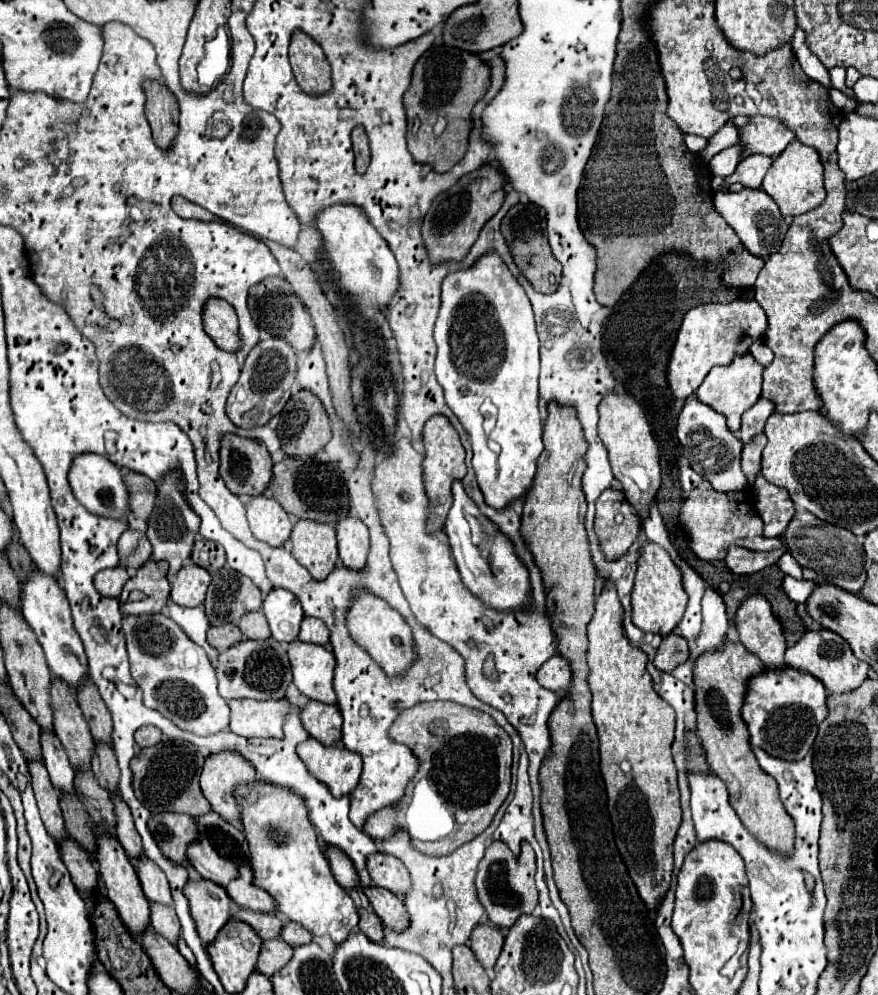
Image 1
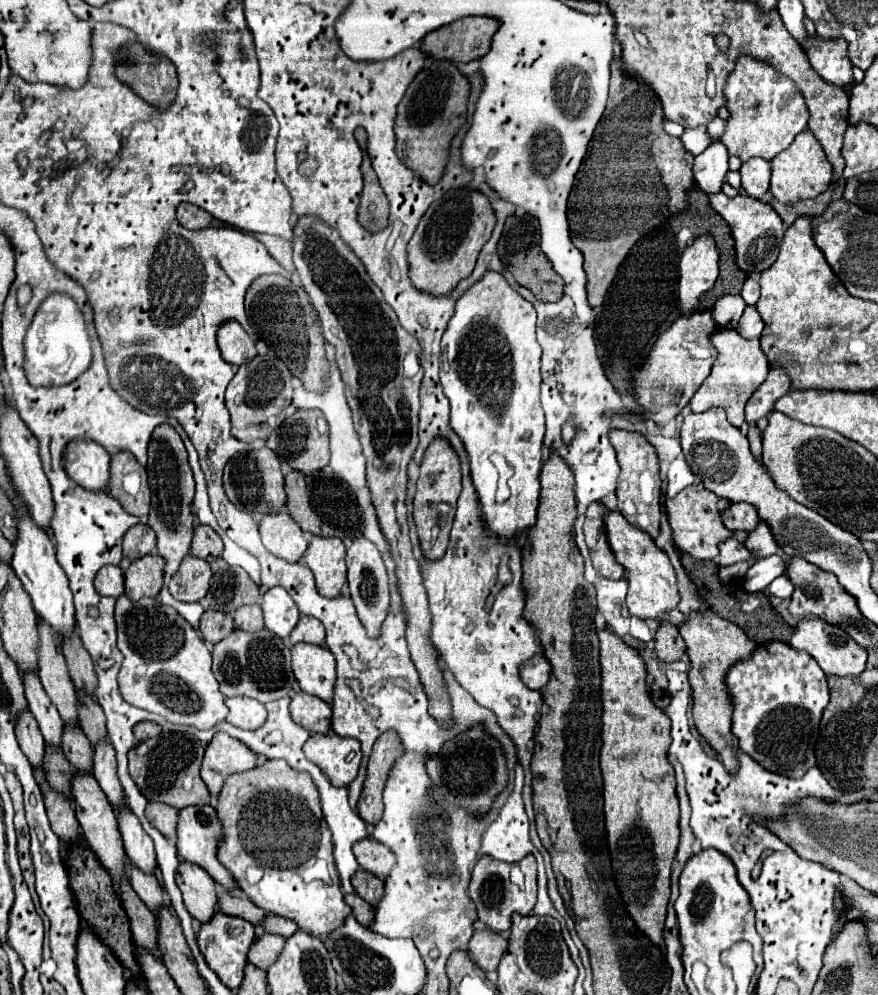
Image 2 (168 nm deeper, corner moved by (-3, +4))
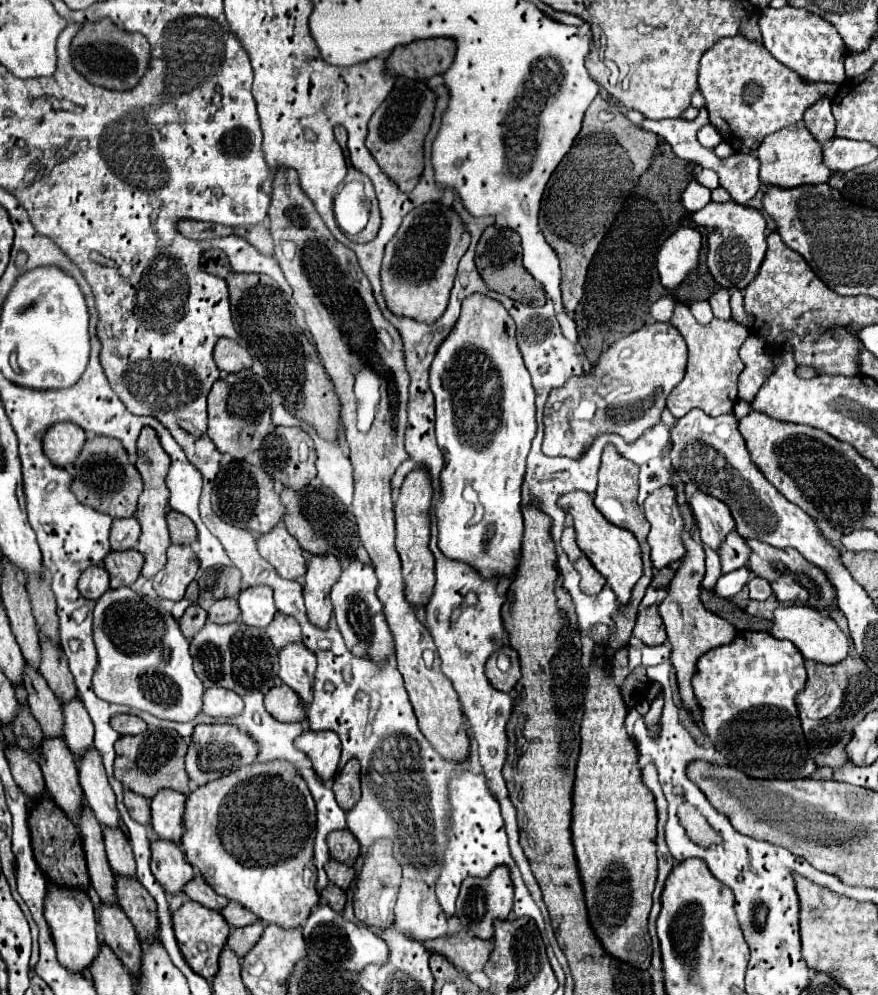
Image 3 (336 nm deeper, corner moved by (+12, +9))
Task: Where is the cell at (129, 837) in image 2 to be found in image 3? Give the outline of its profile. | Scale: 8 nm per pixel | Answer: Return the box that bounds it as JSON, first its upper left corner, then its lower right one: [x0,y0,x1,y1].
[80,750,120,828]

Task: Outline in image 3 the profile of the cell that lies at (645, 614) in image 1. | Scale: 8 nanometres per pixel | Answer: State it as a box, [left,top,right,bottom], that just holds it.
[560,492,642,606]

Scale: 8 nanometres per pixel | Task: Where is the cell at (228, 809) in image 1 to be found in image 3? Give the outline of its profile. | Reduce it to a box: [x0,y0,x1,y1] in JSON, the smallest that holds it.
[186,724,256,786]

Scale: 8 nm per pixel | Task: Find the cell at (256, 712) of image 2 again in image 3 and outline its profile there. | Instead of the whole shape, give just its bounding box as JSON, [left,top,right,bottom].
[202,688,244,718]

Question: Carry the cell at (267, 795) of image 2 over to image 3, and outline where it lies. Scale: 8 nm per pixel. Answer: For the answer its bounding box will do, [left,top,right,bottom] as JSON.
[182,760,320,928]

